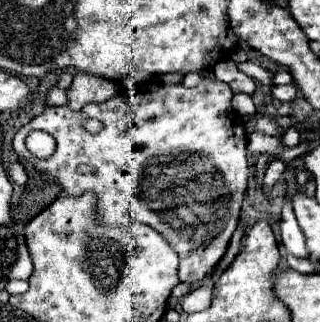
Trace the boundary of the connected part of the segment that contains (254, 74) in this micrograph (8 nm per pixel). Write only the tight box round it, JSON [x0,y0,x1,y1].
[240,61,274,85]

